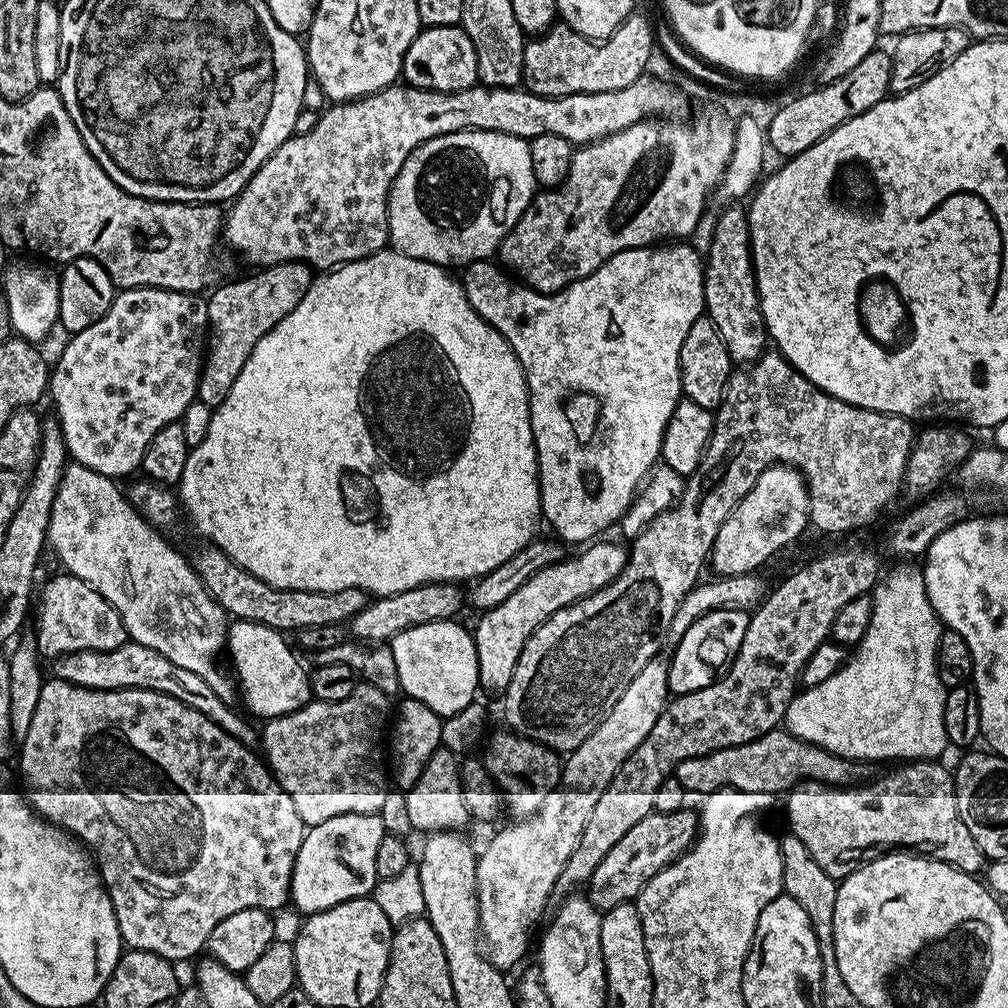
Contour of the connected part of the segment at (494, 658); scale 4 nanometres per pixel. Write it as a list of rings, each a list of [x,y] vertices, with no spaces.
[[[589,543],[580,550],[585,552],[580,552],[577,556],[569,555],[559,564],[538,570],[538,574],[534,574],[525,584],[518,586],[518,590],[514,590],[514,594],[510,594],[506,602],[494,606],[479,617],[480,621],[477,622],[476,628],[474,627],[474,639],[481,689],[489,688],[496,694],[503,693],[514,674],[514,666],[536,627],[546,622],[550,614],[594,594],[605,588],[611,580],[618,578],[628,561],[625,545],[600,543]]]

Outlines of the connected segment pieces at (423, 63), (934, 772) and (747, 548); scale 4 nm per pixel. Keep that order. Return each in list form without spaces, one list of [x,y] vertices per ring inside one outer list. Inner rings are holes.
[[[460,26],[421,27],[414,42],[410,42],[410,50],[406,50],[402,76],[411,87],[425,88],[431,92],[457,92],[473,88],[478,82],[478,58],[474,54],[474,42],[470,42],[470,38]]]
[[[931,760],[904,762],[893,768],[896,769],[886,773],[881,780],[873,779],[850,788],[833,788],[815,782],[797,784],[786,796],[791,835],[796,836],[798,842],[806,846],[806,850],[810,850],[810,858],[814,858],[814,862],[818,862],[826,874],[837,878],[849,876],[853,866],[877,860],[897,850],[946,862],[963,872],[983,873],[986,868],[985,854],[978,842],[974,842],[974,834],[966,830],[966,822],[962,822],[956,812],[956,782],[953,773],[949,769],[947,772],[940,762]]]
[[[774,464],[760,475],[750,494],[746,494],[746,498],[742,498],[742,502],[734,506],[726,522],[722,522],[722,530],[718,530],[718,538],[714,538],[710,568],[713,568],[716,576],[737,576],[763,569],[763,564],[771,556],[778,555],[787,544],[794,543],[803,534],[804,527],[807,529],[809,524],[808,486],[804,483],[804,475],[786,464]]]

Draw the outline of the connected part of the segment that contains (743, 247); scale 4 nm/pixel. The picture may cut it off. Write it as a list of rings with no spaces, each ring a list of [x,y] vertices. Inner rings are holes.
[[[743,207],[726,208],[718,218],[704,265],[704,307],[714,326],[718,326],[718,334],[722,334],[722,342],[726,342],[733,365],[747,366],[764,355],[770,337],[764,325],[760,298],[756,295],[752,239],[748,229],[748,214]]]

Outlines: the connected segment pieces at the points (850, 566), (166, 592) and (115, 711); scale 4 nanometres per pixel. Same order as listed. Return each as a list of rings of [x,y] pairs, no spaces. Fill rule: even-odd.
[[[836,548],[833,552],[824,552],[821,556],[814,557],[809,564],[804,564],[797,572],[790,573],[777,588],[775,585],[749,615],[742,642],[736,645],[735,653],[731,657],[733,660],[728,673],[721,680],[720,677],[713,679],[712,684],[702,690],[672,696],[665,703],[658,722],[654,722],[650,729],[650,734],[642,738],[638,750],[631,752],[626,762],[618,766],[610,786],[602,790],[602,798],[598,798],[590,818],[586,818],[586,826],[582,830],[578,846],[574,846],[574,854],[570,854],[566,866],[562,866],[562,874],[558,874],[558,882],[554,882],[551,899],[563,902],[573,890],[579,889],[576,888],[579,884],[580,887],[587,885],[594,870],[598,870],[598,862],[602,862],[602,858],[606,858],[606,854],[610,854],[610,850],[618,846],[620,839],[631,828],[638,826],[642,818],[654,811],[654,794],[658,786],[662,786],[662,782],[675,773],[676,765],[681,760],[749,744],[762,738],[762,734],[777,731],[783,725],[786,710],[796,696],[810,654],[814,654],[814,650],[818,650],[818,646],[822,646],[831,637],[834,618],[838,618],[842,606],[846,606],[854,598],[869,595],[881,575],[880,560],[870,549]]]
[[[75,462],[69,463],[54,498],[48,523],[47,547],[56,551],[67,575],[82,578],[82,582],[98,590],[98,594],[102,594],[102,598],[106,598],[106,602],[118,610],[131,643],[158,650],[158,654],[174,662],[174,666],[182,666],[182,670],[198,674],[202,682],[215,685],[216,675],[220,672],[220,656],[222,660],[228,643],[229,617],[224,608],[214,602],[192,569],[189,557],[183,556],[174,545],[167,544],[160,537],[163,535],[140,517],[122,488],[116,484],[119,483],[113,477],[103,476]]]
[[[52,678],[42,686],[38,710],[34,710],[30,730],[26,730],[26,738],[19,748],[20,772],[24,775],[23,787],[26,789],[27,799],[45,820],[75,834],[90,849],[98,875],[112,899],[120,939],[129,949],[153,952],[173,962],[188,960],[196,955],[199,957],[199,952],[205,951],[210,934],[214,934],[214,926],[222,922],[222,918],[230,918],[230,914],[238,914],[238,910],[273,910],[272,908],[280,908],[284,903],[289,903],[292,871],[298,858],[298,850],[304,841],[306,825],[298,816],[290,794],[270,775],[268,764],[259,755],[256,757],[249,745],[235,740],[229,732],[206,718],[206,714],[178,702],[178,698],[170,698],[154,690],[79,688],[69,680]]]

